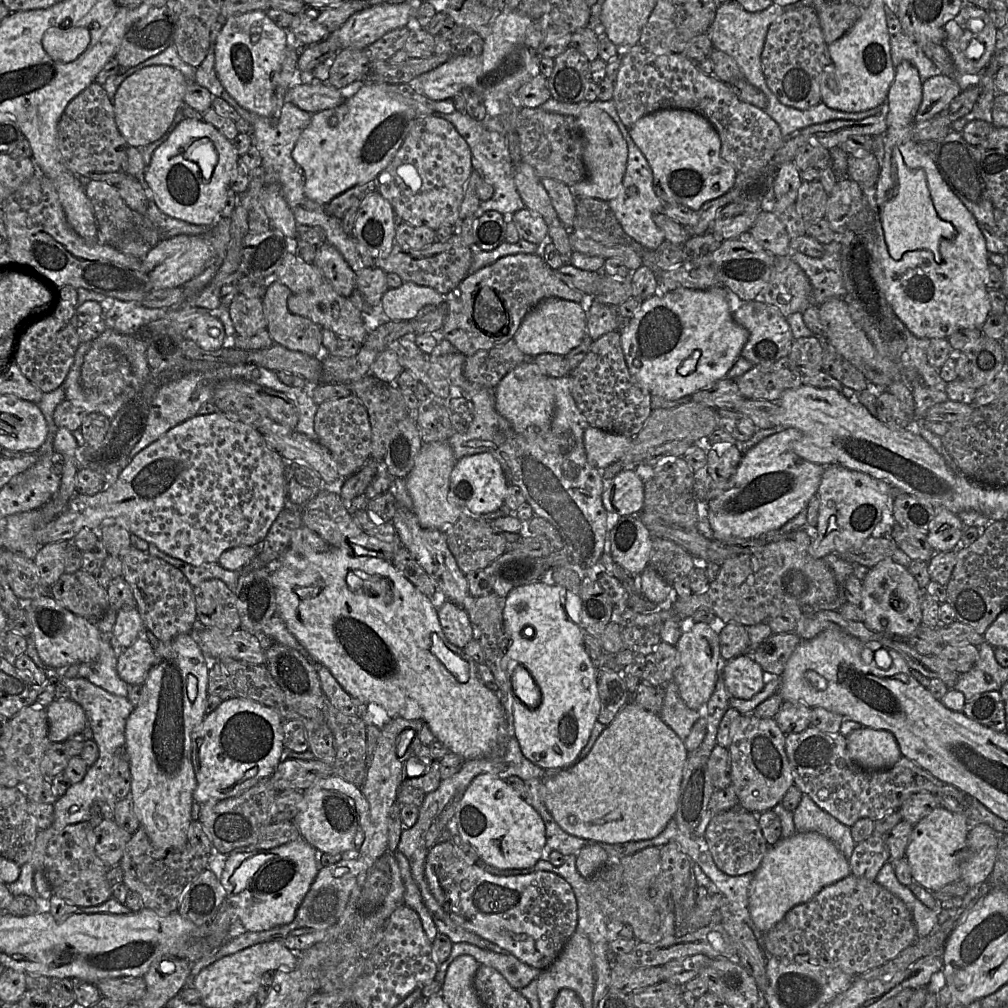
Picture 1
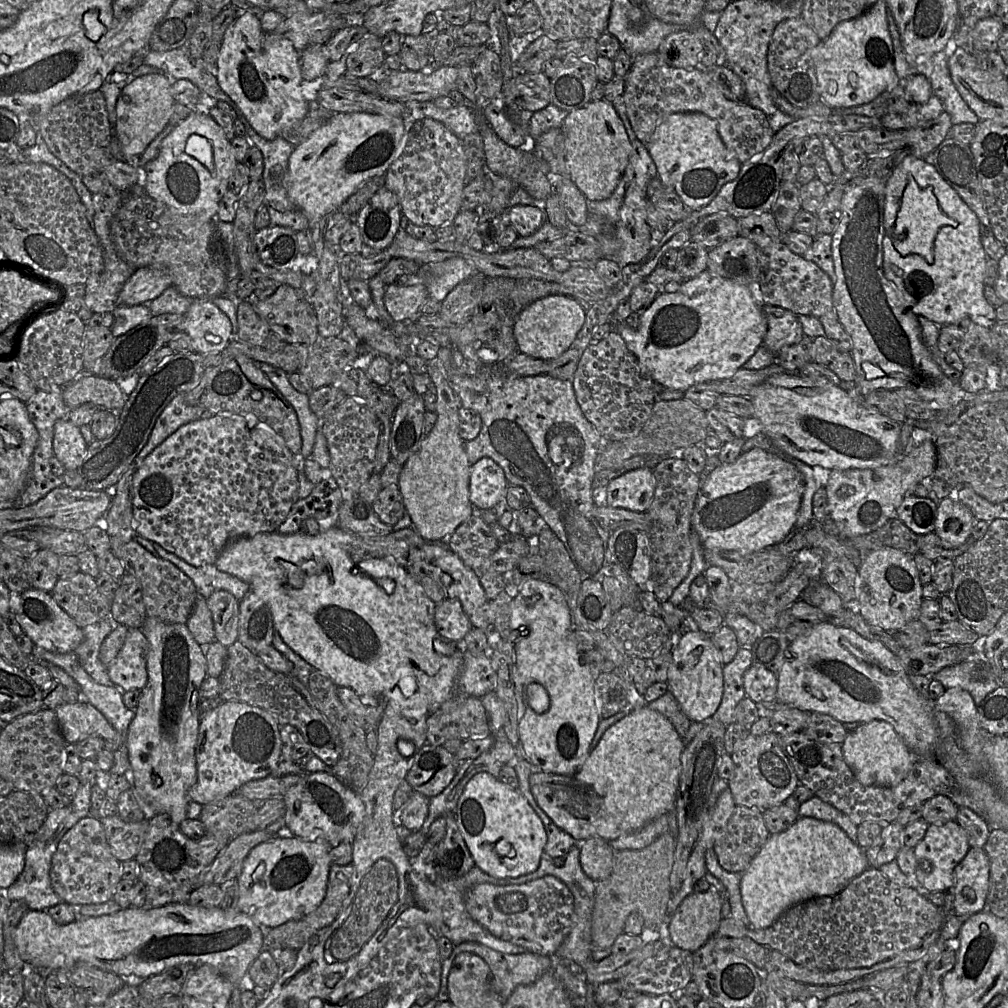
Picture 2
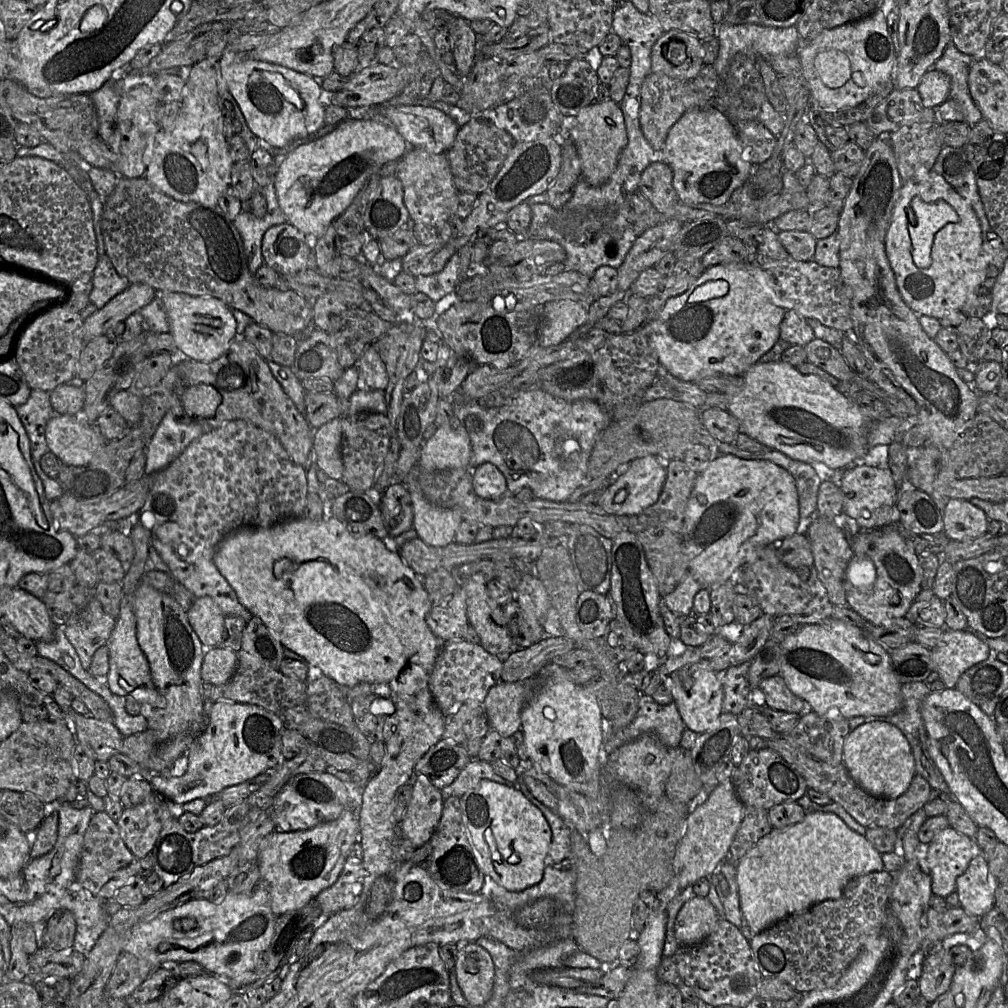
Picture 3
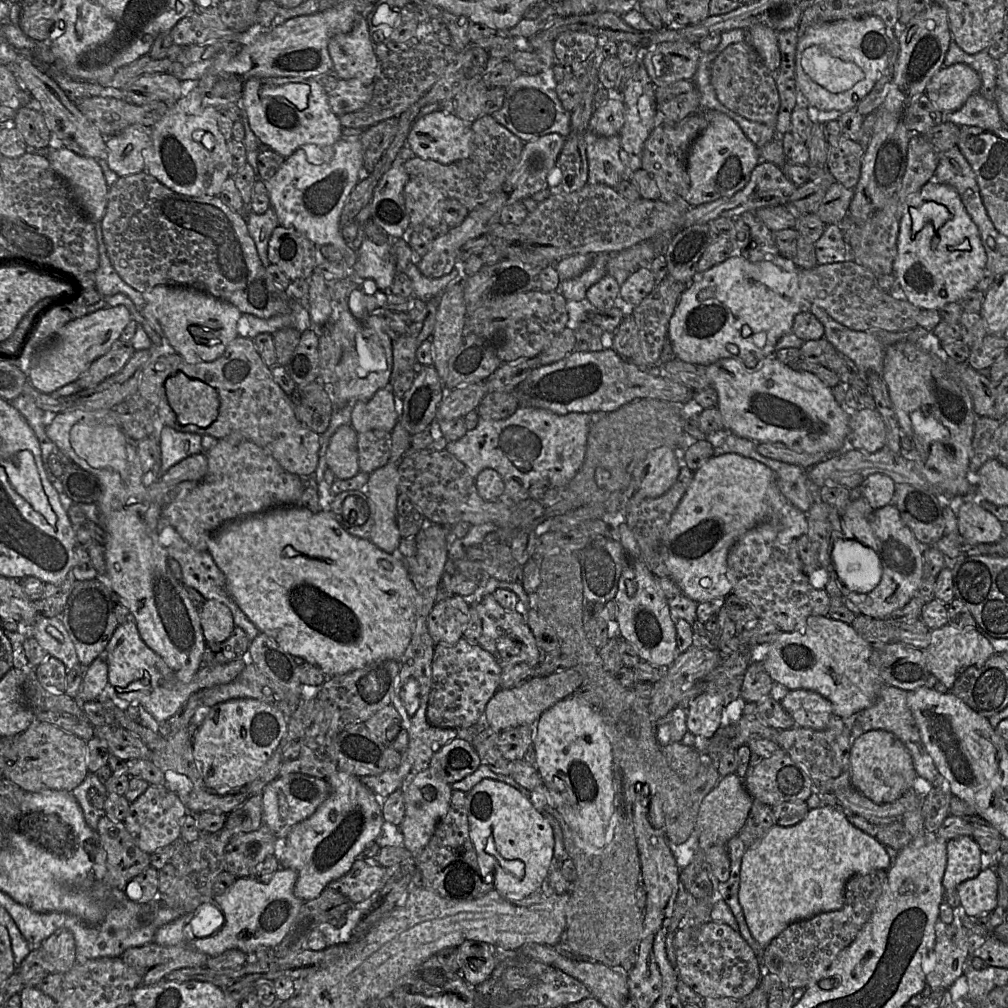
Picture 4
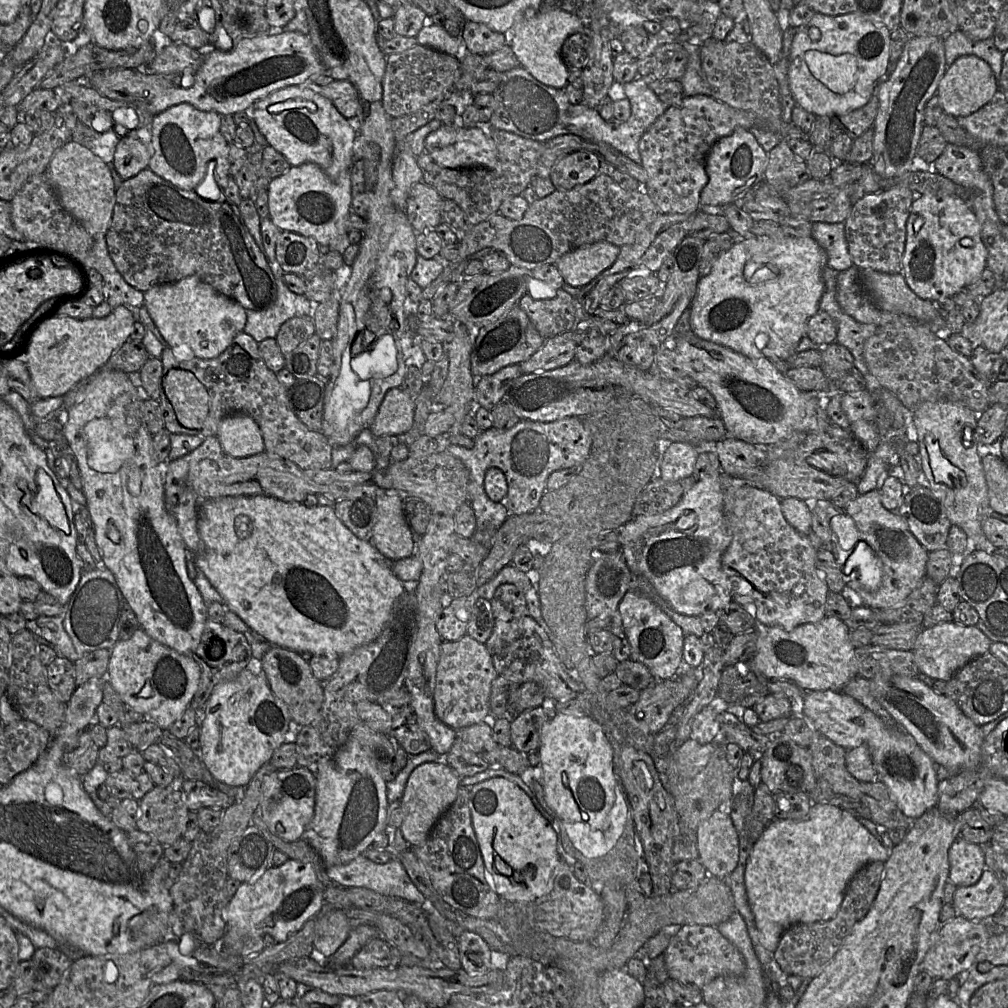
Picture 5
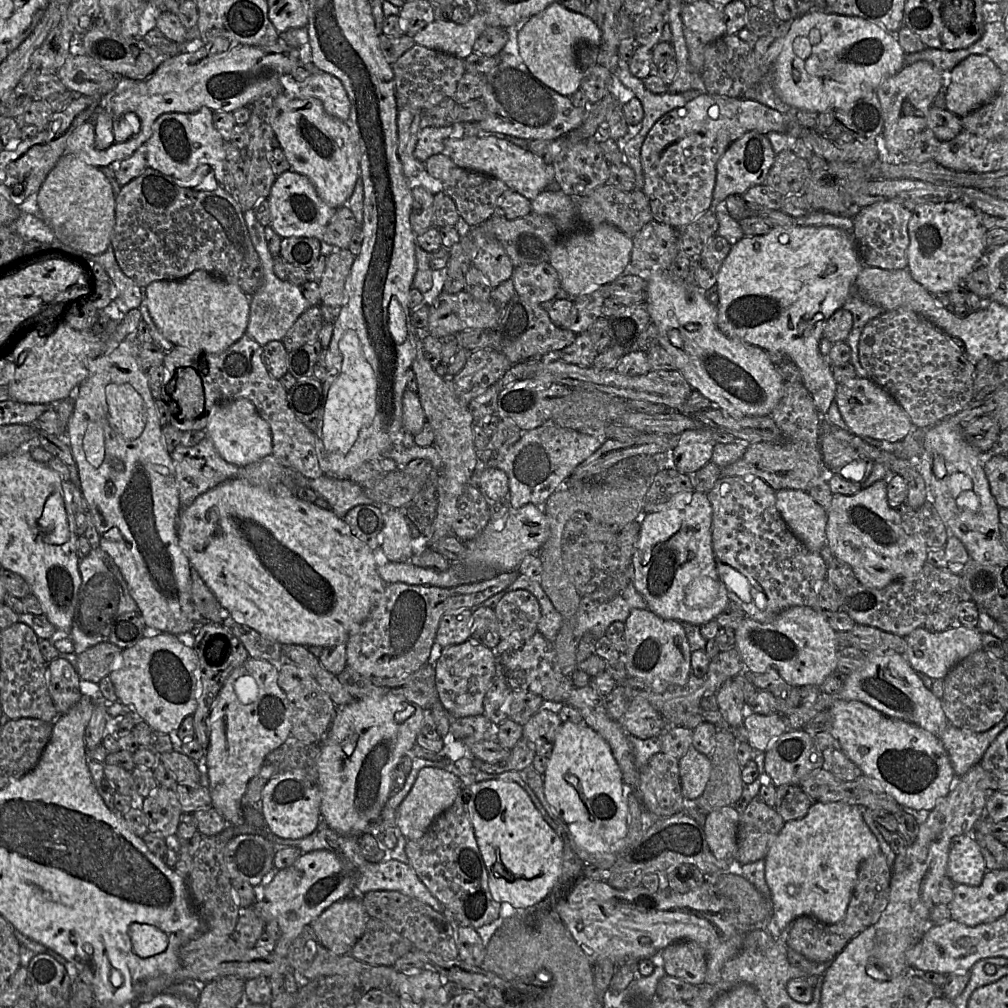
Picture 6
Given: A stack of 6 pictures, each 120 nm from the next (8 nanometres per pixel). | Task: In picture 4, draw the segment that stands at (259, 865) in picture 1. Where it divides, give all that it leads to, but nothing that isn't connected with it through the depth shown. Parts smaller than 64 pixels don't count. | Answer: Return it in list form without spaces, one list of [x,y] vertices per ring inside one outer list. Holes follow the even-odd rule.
[[[337,770],[327,781],[330,786],[328,798],[309,818],[293,827],[286,838],[277,838],[274,846],[274,855],[280,868],[291,868],[297,872],[294,895],[303,902],[317,898],[331,881],[345,875],[366,846],[375,842],[385,821],[381,799],[359,777]]]

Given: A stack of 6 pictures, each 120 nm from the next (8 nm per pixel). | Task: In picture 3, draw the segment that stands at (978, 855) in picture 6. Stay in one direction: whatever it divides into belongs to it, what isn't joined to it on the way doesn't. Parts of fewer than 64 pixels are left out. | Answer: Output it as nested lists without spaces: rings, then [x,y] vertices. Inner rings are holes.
[[[948,826],[928,844],[927,864],[933,895],[944,899],[956,891],[956,880],[973,858],[973,838]]]

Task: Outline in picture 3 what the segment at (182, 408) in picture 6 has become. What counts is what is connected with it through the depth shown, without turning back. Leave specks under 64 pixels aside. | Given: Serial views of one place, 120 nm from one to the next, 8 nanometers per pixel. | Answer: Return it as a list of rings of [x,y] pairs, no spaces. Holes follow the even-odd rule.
[[[207,384],[185,387],[180,398],[186,415],[194,419],[212,417],[222,400],[221,394]]]

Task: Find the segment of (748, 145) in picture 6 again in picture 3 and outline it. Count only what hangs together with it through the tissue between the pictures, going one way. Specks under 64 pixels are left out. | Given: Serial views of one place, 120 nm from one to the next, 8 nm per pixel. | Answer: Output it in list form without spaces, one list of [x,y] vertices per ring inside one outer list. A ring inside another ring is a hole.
[[[707,106],[703,108],[693,108],[688,112],[685,112],[678,121],[670,128],[665,145],[660,153],[660,159],[668,164],[673,172],[673,188],[676,192],[679,202],[687,205],[696,205],[696,204],[711,204],[715,206],[723,205],[729,202],[732,193],[742,186],[748,177],[750,176],[751,169],[754,167],[750,162],[746,161],[743,158],[743,149],[742,145],[737,137],[734,123],[728,119],[728,117],[719,111],[714,106]]]

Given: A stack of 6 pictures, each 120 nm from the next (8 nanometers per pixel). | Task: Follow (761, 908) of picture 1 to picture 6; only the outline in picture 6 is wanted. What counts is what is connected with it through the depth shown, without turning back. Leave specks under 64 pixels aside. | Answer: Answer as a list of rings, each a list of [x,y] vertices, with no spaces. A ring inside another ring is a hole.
[[[814,801],[805,817],[784,824],[764,858],[772,904],[768,933],[778,938],[799,917],[811,917],[824,924],[841,921],[861,863],[880,851],[879,842],[865,823],[859,806]]]

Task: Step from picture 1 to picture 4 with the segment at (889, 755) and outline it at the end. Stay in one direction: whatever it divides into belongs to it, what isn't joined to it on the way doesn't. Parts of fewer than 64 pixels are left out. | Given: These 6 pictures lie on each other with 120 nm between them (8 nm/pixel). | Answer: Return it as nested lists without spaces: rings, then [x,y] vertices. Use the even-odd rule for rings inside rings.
[[[869,730],[858,736],[850,751],[851,785],[876,803],[892,802],[911,788],[915,788],[918,775],[911,754],[891,732]]]

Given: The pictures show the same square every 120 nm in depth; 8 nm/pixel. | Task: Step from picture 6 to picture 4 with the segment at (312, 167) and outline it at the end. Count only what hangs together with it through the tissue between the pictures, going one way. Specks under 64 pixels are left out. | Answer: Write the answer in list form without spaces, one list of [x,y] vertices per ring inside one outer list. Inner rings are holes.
[[[293,77],[251,78],[243,87],[241,105],[249,125],[259,140],[270,149],[289,157],[299,148],[307,148],[313,156],[319,147],[333,146],[341,137],[343,126],[329,105],[326,89],[315,79]]]

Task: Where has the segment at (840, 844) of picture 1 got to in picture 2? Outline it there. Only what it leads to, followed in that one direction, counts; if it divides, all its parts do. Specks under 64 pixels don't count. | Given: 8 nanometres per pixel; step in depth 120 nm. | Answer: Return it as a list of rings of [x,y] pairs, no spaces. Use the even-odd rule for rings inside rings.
[[[816,796],[801,803],[798,814],[800,817],[811,817],[835,823],[853,842],[857,843],[857,825],[845,813]]]

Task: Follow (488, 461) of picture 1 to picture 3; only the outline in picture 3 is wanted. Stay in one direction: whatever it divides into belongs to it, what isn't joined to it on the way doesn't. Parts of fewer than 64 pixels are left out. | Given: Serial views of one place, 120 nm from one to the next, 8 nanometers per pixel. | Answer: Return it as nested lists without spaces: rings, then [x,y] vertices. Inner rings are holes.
[[[483,463],[471,471],[474,492],[485,500],[497,500],[508,493],[502,472],[491,463]]]

